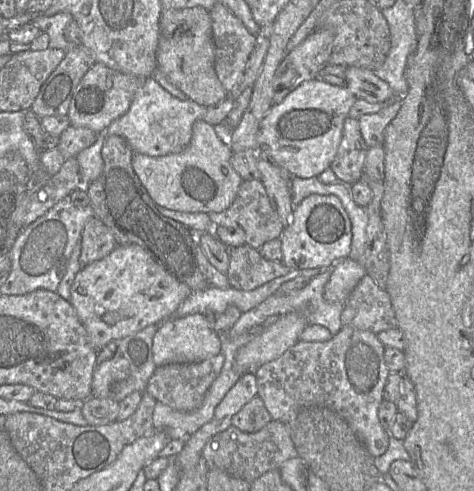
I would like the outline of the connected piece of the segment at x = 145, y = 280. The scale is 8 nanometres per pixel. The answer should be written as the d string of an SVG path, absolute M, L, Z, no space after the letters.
M117 245L104 258L82 266L71 286L70 302L98 353L109 342L132 335L176 311L193 292L166 271L140 245Z

